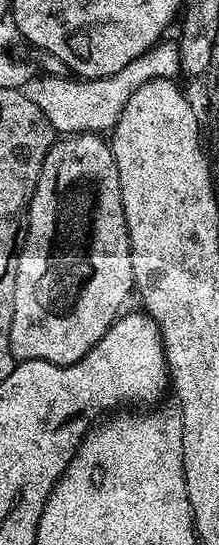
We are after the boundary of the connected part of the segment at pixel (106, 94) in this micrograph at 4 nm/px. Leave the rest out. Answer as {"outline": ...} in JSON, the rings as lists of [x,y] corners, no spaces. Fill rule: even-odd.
{"outline":[[[169,41],[158,42],[153,48],[138,56],[122,67],[114,75],[87,79],[68,79],[58,77],[55,73],[42,73],[31,76],[23,85],[23,93],[36,107],[40,108],[57,134],[73,135],[76,133],[104,133],[113,130],[119,121],[119,115],[128,99],[143,85],[144,82],[156,78],[175,80],[180,74],[180,59],[177,44]]]}

